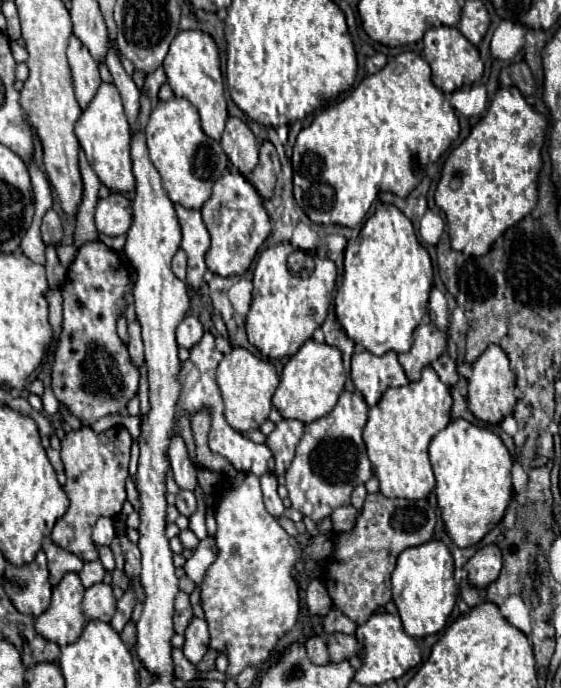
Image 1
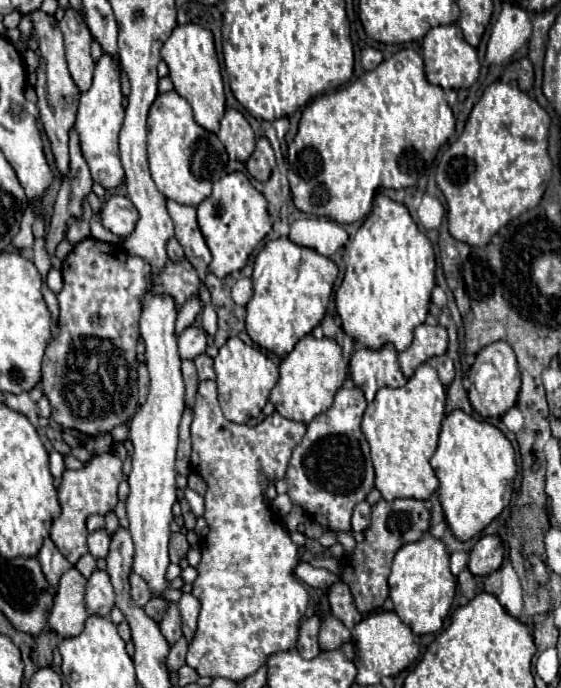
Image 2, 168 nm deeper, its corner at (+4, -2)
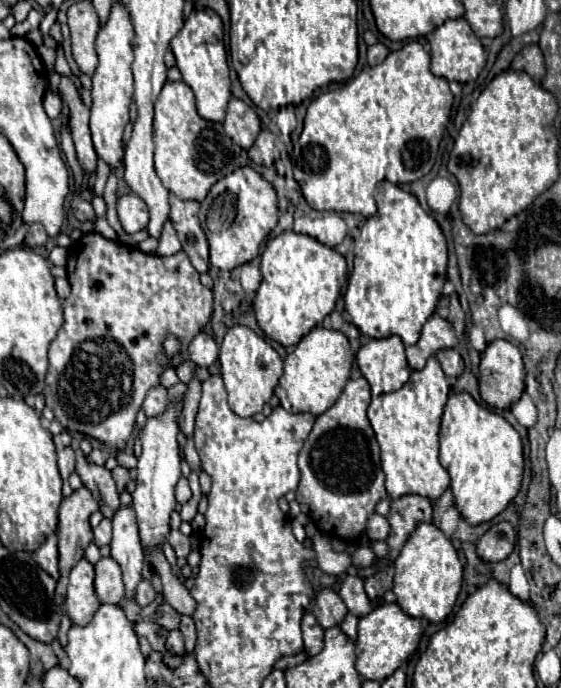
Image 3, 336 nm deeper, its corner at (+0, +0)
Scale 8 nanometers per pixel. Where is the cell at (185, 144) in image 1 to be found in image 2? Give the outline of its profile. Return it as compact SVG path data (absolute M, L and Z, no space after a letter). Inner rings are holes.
M177 91L157 95L149 111L147 129L149 165L157 189L167 199L197 207L203 199L211 195L213 183L221 179L221 175L225 175L227 151L223 143L217 139L215 133L209 133L195 123L191 105Z

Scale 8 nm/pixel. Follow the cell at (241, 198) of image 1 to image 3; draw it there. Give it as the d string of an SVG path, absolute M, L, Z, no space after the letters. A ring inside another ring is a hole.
M251 167L235 169L211 187L211 193L201 203L199 221L209 239L211 265L221 271L241 267L257 257L261 243L277 225L275 189Z

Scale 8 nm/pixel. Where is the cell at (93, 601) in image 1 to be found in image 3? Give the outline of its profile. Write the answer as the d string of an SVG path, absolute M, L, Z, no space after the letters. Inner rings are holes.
M107 557L95 565L95 593L101 603L119 605L123 601L123 579L119 565Z

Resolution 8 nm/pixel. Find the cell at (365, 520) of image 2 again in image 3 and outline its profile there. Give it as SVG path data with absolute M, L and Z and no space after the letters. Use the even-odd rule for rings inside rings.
M373 513L371 519L367 521L365 533L369 535L371 541L377 541L377 539L383 541L383 539L387 539L387 535L389 535L389 523L387 523L387 519L383 515L379 515L379 513Z

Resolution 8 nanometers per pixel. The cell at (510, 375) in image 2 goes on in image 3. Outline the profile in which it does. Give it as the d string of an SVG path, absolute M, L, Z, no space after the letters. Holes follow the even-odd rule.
M495 339L487 345L487 349L481 355L479 365L479 393L481 399L495 409L509 409L515 401L519 401L519 397L525 391L525 369L523 369L523 359L521 359L521 351L517 345L513 345L511 341L505 339ZM487 375L495 377L495 383L489 385Z

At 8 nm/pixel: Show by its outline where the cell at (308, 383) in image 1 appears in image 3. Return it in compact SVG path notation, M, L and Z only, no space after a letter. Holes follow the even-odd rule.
M315 327L307 333L299 345L285 357L285 373L275 387L275 395L281 401L281 407L289 413L325 413L343 391L345 383L350 379L353 367L353 353L349 349L349 341L341 331Z

